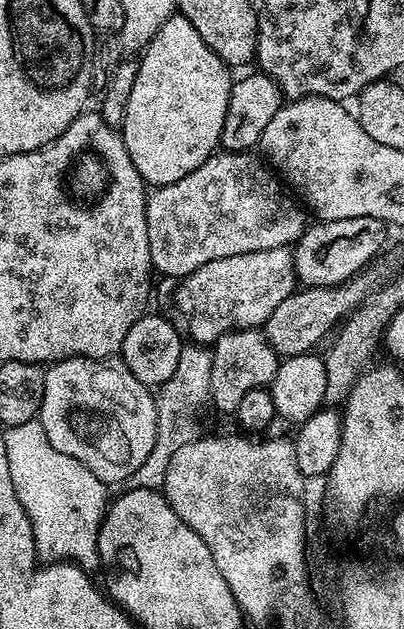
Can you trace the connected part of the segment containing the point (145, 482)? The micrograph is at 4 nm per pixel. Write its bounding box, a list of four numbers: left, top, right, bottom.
[128,343,212,490]

